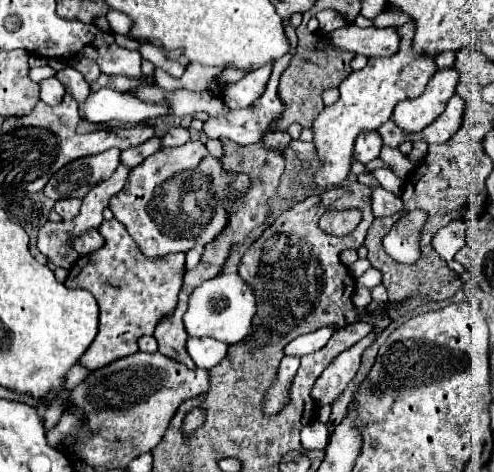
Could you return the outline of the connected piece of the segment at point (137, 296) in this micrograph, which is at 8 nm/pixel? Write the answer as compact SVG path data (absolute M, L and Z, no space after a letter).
M115 218L104 220L100 235L106 243L98 251L80 257L66 279L66 287L82 287L90 291L100 307L98 337L80 361L88 369L102 369L116 359L136 353L138 339L142 335L152 335L156 323L174 311L186 273L183 252L166 255L162 261L150 261L140 253L124 225Z

